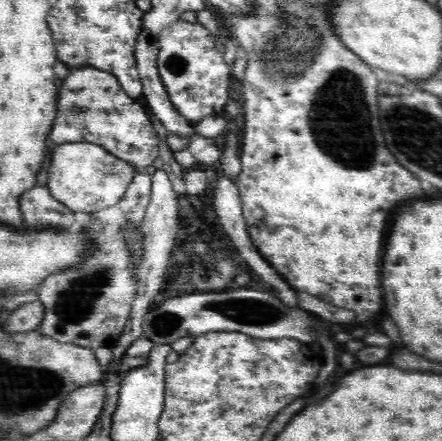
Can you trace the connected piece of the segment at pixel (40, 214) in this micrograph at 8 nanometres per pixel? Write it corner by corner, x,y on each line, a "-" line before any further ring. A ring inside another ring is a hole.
47,186
35,187
31,193
23,193
21,213
25,227
55,225
55,228
65,228
71,232
81,231
81,227
93,217
85,212
74,212
57,201

